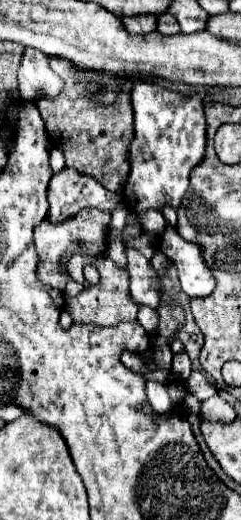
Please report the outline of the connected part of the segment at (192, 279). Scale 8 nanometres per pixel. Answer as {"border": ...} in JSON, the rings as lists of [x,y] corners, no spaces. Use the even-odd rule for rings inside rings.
{"border":[[[167,224],[159,238],[159,250],[173,260],[179,272],[181,288],[191,298],[203,298],[213,292],[215,278],[207,272],[203,264],[203,254],[197,244],[185,242],[173,226]]]}

